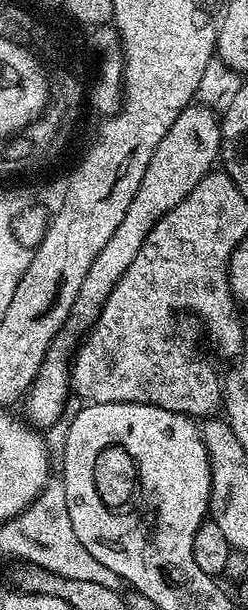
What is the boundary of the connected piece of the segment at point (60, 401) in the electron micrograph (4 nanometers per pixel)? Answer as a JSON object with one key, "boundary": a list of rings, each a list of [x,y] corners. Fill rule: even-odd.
{"boundary":[[[192,104],[187,106],[173,120],[173,128],[165,132],[161,144],[157,144],[157,152],[153,152],[153,160],[149,160],[149,168],[145,168],[145,176],[141,180],[141,188],[137,188],[137,196],[129,204],[125,212],[125,220],[117,224],[117,232],[109,236],[109,241],[101,252],[89,264],[89,272],[85,272],[85,280],[81,280],[81,288],[77,292],[77,300],[71,309],[71,315],[67,318],[65,329],[51,341],[51,347],[47,350],[45,360],[33,380],[33,384],[27,389],[25,403],[27,402],[27,414],[25,418],[30,425],[36,428],[48,428],[60,417],[69,406],[67,394],[71,390],[71,372],[69,369],[69,359],[77,346],[75,334],[82,335],[95,325],[99,318],[99,309],[117,284],[121,276],[137,260],[137,252],[141,252],[141,244],[145,244],[147,234],[153,229],[157,220],[165,216],[197,184],[206,174],[212,173],[211,166],[220,161],[221,140],[223,139],[223,127],[221,118],[216,111],[209,109],[202,104]]]}

